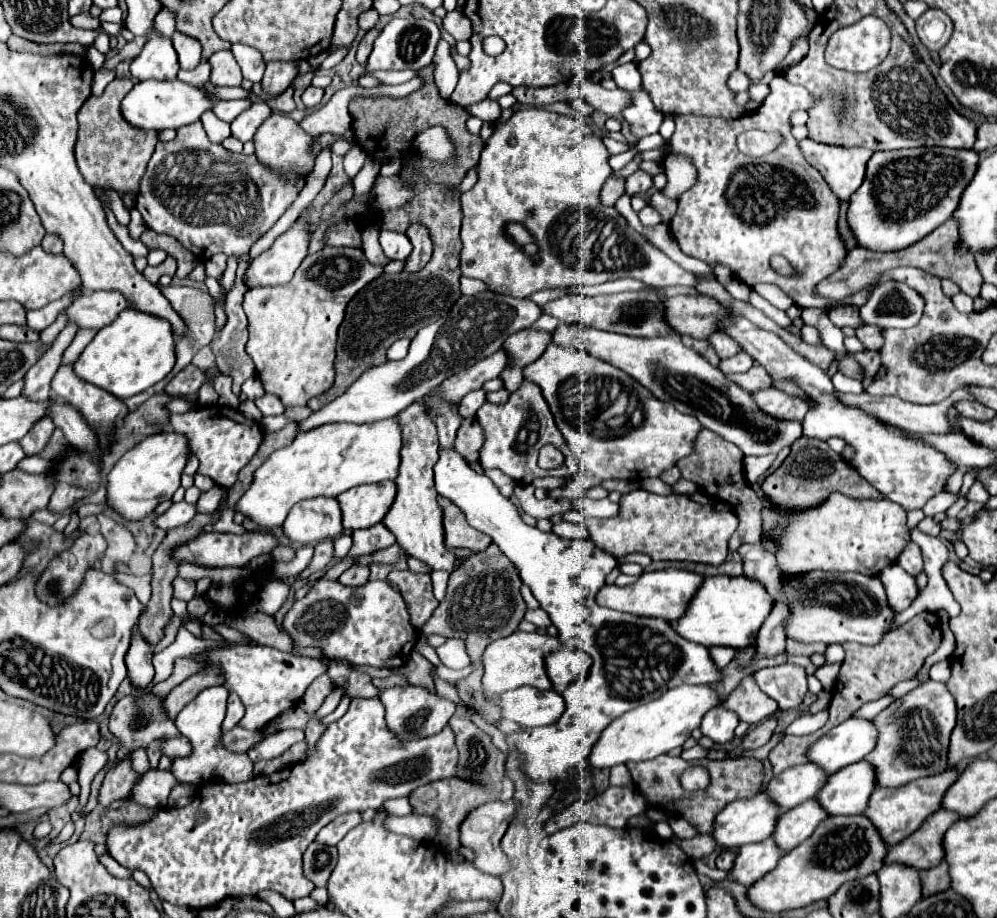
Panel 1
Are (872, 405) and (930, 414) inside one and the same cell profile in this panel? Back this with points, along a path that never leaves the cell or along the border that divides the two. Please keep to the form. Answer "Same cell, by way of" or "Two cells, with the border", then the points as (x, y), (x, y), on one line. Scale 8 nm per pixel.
Same cell, by way of (901, 417)

